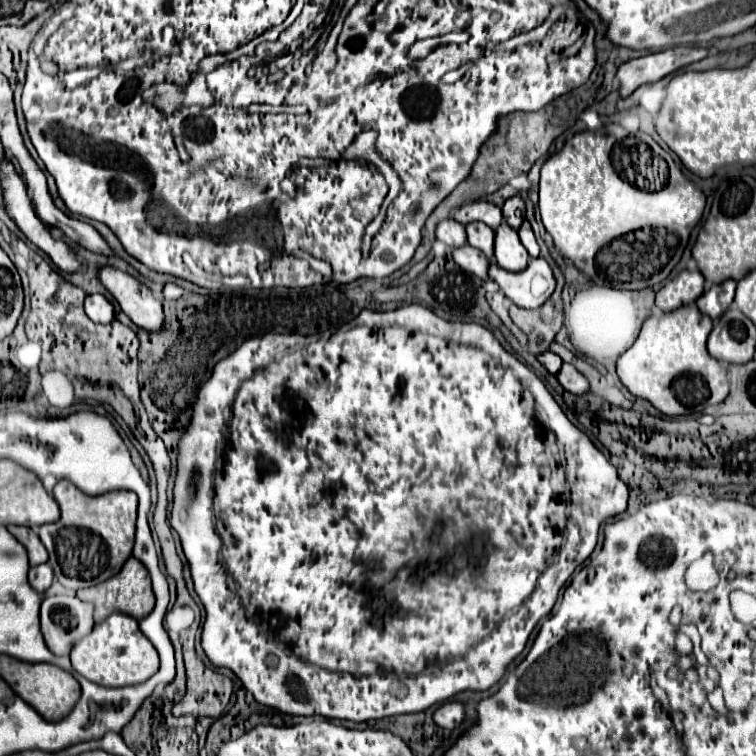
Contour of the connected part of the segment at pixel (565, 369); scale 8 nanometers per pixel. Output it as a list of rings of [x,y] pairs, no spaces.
[[[564,363],[562,365],[562,371],[556,375],[558,381],[562,383],[562,387],[574,395],[584,395],[584,393],[590,393],[590,383],[588,379],[570,363]]]

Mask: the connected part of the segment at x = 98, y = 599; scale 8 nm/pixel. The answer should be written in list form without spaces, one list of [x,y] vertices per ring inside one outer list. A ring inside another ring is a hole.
[[[128,557],[124,567],[120,569],[118,575],[110,577],[106,583],[98,583],[94,587],[86,587],[86,589],[78,589],[78,599],[92,603],[94,609],[94,621],[102,623],[102,619],[106,619],[108,615],[112,615],[114,611],[126,613],[134,619],[142,619],[146,615],[150,615],[150,611],[154,609],[154,593],[150,587],[150,575],[148,569],[136,559],[136,557]]]

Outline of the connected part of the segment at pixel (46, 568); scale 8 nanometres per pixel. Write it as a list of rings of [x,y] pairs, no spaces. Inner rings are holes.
[[[48,563],[30,567],[28,571],[28,581],[38,593],[46,593],[46,589],[52,585],[52,567]]]

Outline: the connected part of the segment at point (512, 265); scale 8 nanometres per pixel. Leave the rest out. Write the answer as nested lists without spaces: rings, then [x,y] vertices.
[[[506,223],[498,227],[496,231],[496,241],[494,241],[494,251],[496,251],[496,263],[498,267],[512,271],[512,273],[520,273],[526,269],[530,255],[526,251],[526,247],[520,243],[518,233],[508,227]]]

